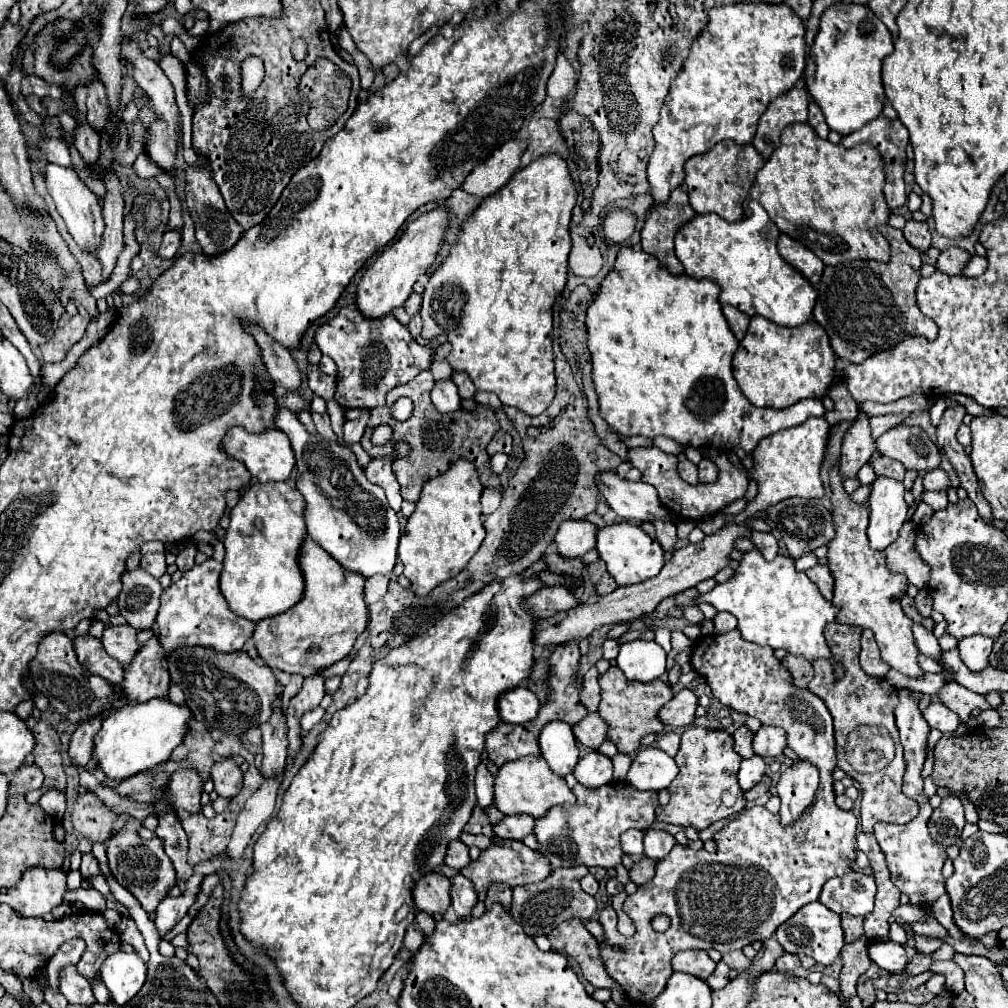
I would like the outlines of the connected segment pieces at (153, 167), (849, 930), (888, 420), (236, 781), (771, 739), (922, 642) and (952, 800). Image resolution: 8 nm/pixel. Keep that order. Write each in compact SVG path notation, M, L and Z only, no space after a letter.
M143 152L141 153L135 163L133 164L134 174L138 178L152 178L165 173L163 169L157 166L148 155Z
M843 914L841 916L841 926L845 930L845 942L855 942L857 938L863 936L863 918L861 916Z
M914 412L911 414L886 414L881 416L872 417L870 419L870 427L872 436L874 439L879 438L887 430L894 427L895 425L900 424L907 416L916 415L919 412Z
M231 758L217 762L211 768L211 780L215 784L215 792L223 798L229 798L229 800L235 798L243 786L243 774Z
M761 726L755 732L753 738L753 750L755 754L763 756L763 758L773 758L773 756L781 756L783 750L787 746L787 732L783 728L775 728L775 726Z
M917 622L913 624L913 634L915 634L915 640L917 640L919 650L921 650L925 656L933 658L935 662L939 661L941 654L943 654L943 648L939 646L937 638L935 638L923 624L917 624Z
M947 796L943 798L941 806L933 810L929 818L929 832L931 838L943 846L959 844L961 842L961 832L965 826L965 814L963 814L963 804L959 796Z

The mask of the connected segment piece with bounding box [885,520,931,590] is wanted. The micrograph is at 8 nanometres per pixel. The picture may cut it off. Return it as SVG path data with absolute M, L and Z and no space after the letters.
M913 520L905 522L899 530L899 538L887 546L887 568L895 574L905 574L909 584L915 584L919 590L927 588L931 568L925 564L923 558L919 558L919 552L915 550L915 530L917 526Z

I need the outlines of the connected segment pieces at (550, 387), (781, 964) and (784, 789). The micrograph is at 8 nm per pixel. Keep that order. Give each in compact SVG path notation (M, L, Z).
M549 154L549 156L541 156L539 160L531 162L529 166L521 168L519 172L513 174L513 178L507 182L507 186L503 186L501 190L497 190L493 196L487 196L481 206L469 216L469 220L463 224L463 232L459 242L451 248L449 256L445 258L445 262L431 274L425 292L423 292L423 304L421 304L421 318L423 318L423 330L421 336L423 338L435 338L439 334L445 334L447 340L451 342L451 354L447 356L449 364L453 366L455 372L467 372L469 378L473 380L473 384L477 386L477 390L481 392L495 392L499 396L499 400L505 406L513 406L523 410L529 416L537 416L541 414L555 398L555 362L553 362L553 304L555 300L561 296L565 282L567 282L567 258L571 252L571 236L569 236L569 222L571 222L571 210L575 206L575 198L577 198L577 190L573 186L573 180L569 176L567 164L561 156L557 154Z
M783 954L779 960L777 960L777 964L775 964L775 968L779 970L779 972L793 972L797 966L801 966L801 962L799 962L799 958L797 956L793 956L793 954Z
M799 762L787 768L779 782L777 794L781 798L781 826L793 824L813 802L819 784L819 772L809 762Z

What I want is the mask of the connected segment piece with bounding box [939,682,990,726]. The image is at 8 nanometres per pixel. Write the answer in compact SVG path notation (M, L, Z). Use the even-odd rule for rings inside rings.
M947 682L943 686L943 690L939 692L939 698L943 704L947 704L961 718L961 722L967 722L969 726L975 726L973 710L990 709L985 696L975 694L957 682Z

